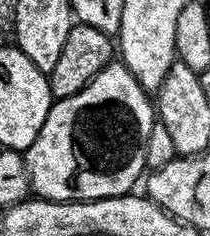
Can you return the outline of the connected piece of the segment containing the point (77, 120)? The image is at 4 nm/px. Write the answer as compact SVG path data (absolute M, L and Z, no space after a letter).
M122 62L106 64L84 88L77 90L77 94L73 94L64 100L55 100L52 103L49 114L45 118L45 126L41 126L41 134L37 134L35 141L25 149L27 173L31 179L31 192L36 197L44 200L100 200L101 198L109 198L110 196L128 195L134 189L131 187L138 182L139 175L141 175L141 180L147 168L147 163L145 162L145 145L149 142L149 130L153 130L156 122L156 105L153 103L152 97L139 85L137 78L133 78L133 74Z

